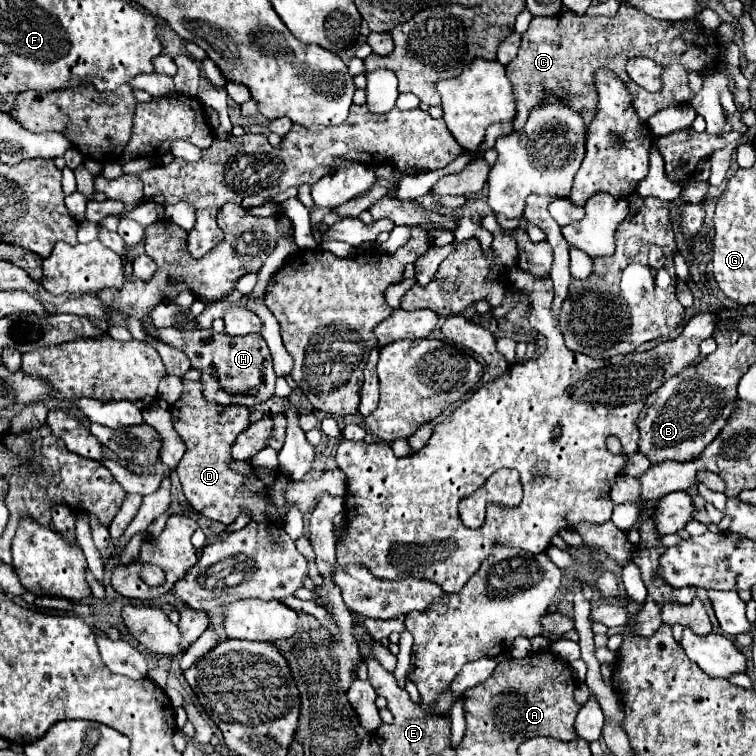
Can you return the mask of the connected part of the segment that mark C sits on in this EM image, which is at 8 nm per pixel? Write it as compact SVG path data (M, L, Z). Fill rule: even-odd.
M619 4L615 16L575 16L573 12L563 12L549 18L533 18L529 30L521 38L521 48L517 56L507 66L507 76L513 84L517 102L513 130L521 132L529 112L541 106L545 96L561 100L561 104L575 110L587 126L597 112L595 72L601 68L615 72L625 82L639 120L647 122L649 116L667 106L689 104L695 98L693 90L689 88L689 72L701 72L711 66L715 68L717 62L719 44L703 30L693 32L685 28L683 22L655 20L651 16L645 16L645 12L633 8L631 4ZM631 58L649 58L663 68L663 88L659 92L647 92L627 76L625 64Z

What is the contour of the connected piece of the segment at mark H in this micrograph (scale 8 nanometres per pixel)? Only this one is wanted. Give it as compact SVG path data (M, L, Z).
M149 326L147 334L157 338L173 348L179 348L187 354L193 368L199 368L203 380L217 380L217 384L203 384L205 398L217 404L243 404L255 406L273 396L275 390L275 372L271 364L269 348L261 334L247 334L247 336L229 336L217 334L213 330L195 330L195 332L181 332L177 328L155 328Z

